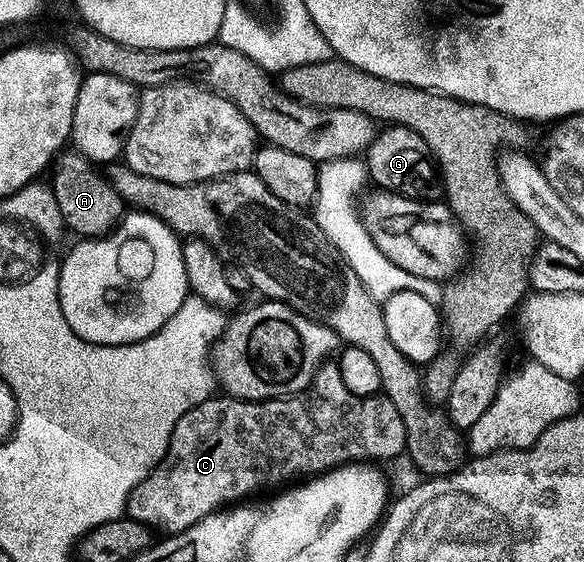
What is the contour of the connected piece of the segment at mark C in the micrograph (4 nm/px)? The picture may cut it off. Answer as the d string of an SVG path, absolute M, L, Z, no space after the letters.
M328 364L321 366L308 388L300 394L292 394L289 398L271 398L265 402L243 402L240 398L213 396L202 404L190 408L190 412L186 412L182 416L182 420L178 420L178 424L174 424L174 432L170 436L168 450L162 456L162 460L135 488L129 491L126 503L127 517L141 522L143 526L147 526L153 531L164 530L160 532L168 536L181 534L183 530L198 524L198 520L210 516L215 510L225 509L239 503L241 500L247 499L244 498L247 494L256 494L259 490L269 489L268 491L271 491L273 488L283 487L293 480L307 480L315 475L325 474L328 470L336 470L339 466L349 464L384 464L380 462L386 461L387 458L396 458L399 454L401 457L405 453L406 428L404 427L402 416L398 412L398 408L394 408L392 400L383 396L370 398L354 396L354 392L350 392L346 388L346 384L340 382L339 377L334 373L333 367L332 370L330 367L331 365Z

